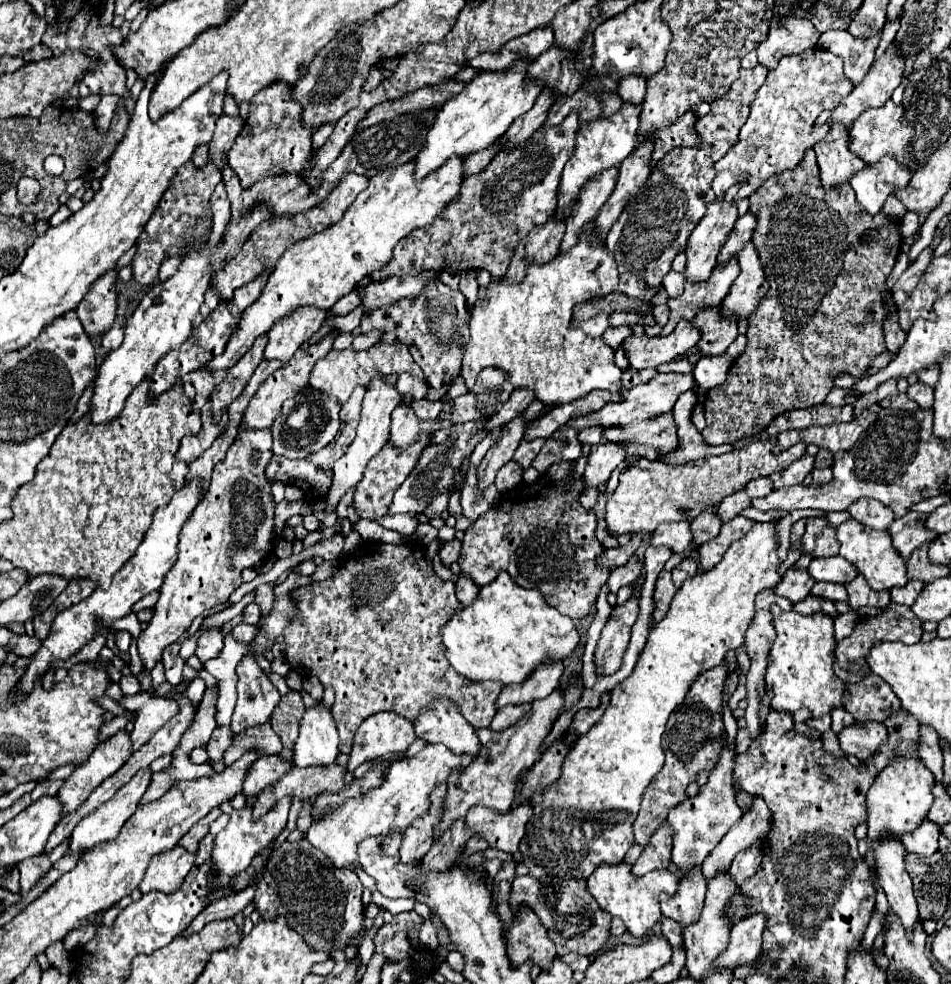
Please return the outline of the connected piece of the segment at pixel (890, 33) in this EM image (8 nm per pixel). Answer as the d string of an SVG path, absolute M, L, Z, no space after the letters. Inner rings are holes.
M903 10L901 11L901 15L899 15L899 17L897 18L897 21L891 23L886 22L886 24L884 25L881 34L881 40L875 51L875 59L878 59L893 42L897 30L899 29L901 17L903 17Z

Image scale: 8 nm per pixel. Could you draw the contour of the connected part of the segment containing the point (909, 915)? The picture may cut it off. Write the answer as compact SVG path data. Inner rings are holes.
M887 839L875 847L875 863L879 873L879 885L887 893L891 911L899 915L907 937L911 937L913 927L921 921L917 911L917 901L911 887L911 877L903 865L905 849L899 839Z

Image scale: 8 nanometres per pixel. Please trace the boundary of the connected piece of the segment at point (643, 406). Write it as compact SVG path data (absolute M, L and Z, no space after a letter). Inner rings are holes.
M659 373L657 377L653 377L649 383L645 385L635 385L633 389L627 391L625 401L619 403L607 403L603 409L591 413L591 415L583 415L583 417L575 417L567 423L567 427L573 427L577 431L587 429L587 427L615 427L615 425L627 425L627 423L635 423L635 421L645 421L651 419L659 413L667 413L673 409L677 397L683 391L689 391L693 387L693 375L685 375L685 373Z

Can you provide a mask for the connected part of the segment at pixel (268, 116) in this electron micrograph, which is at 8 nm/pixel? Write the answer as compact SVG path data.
M283 81L263 89L251 99L249 119L237 137L233 149L227 153L229 167L239 175L243 189L251 189L263 177L277 177L283 173L305 173L313 157L311 129L301 127L299 105L291 99L291 87Z

